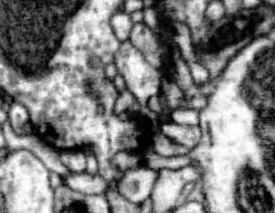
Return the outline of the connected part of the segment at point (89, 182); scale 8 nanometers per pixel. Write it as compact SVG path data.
M70 173L70 175L64 177L62 181L64 181L64 185L68 185L70 189L80 191L80 193L86 193L86 195L88 195L88 193L104 193L104 191L108 189L106 181L104 181L100 175L92 177L92 175L88 175L88 173Z

